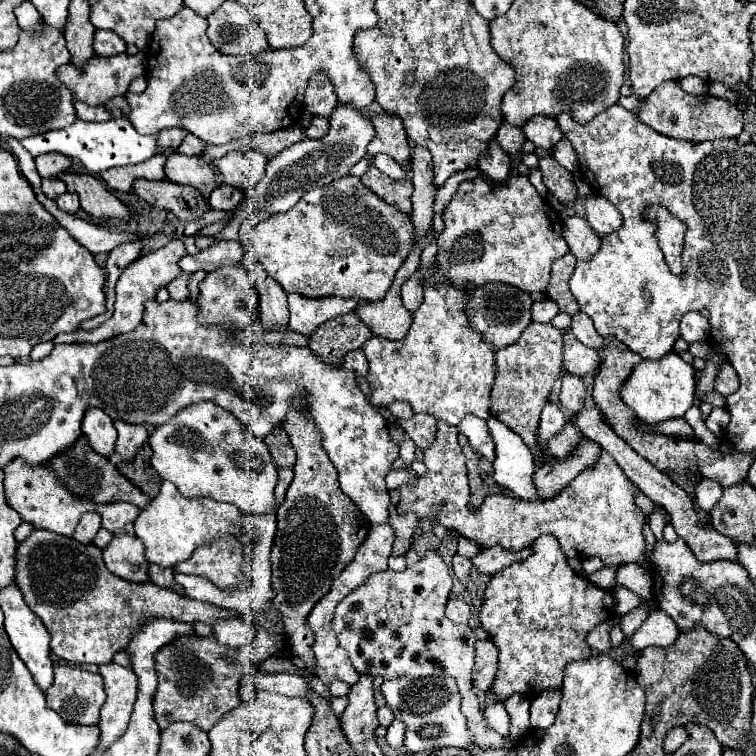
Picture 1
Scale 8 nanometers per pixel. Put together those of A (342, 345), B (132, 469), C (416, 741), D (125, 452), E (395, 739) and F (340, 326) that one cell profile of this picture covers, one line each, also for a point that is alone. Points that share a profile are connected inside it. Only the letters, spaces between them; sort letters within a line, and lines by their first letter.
A F
B
C
D
E

